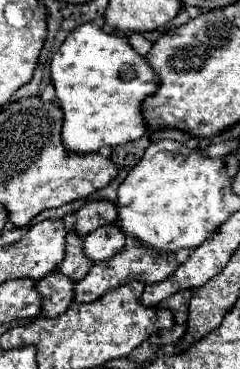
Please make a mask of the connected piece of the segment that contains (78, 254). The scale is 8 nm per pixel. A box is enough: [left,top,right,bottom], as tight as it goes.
[59,231,93,281]

